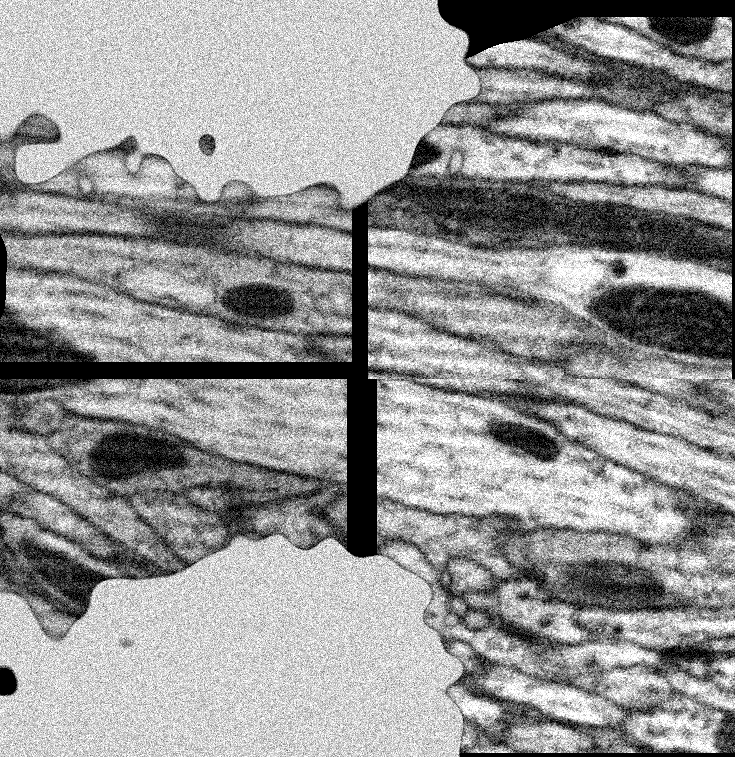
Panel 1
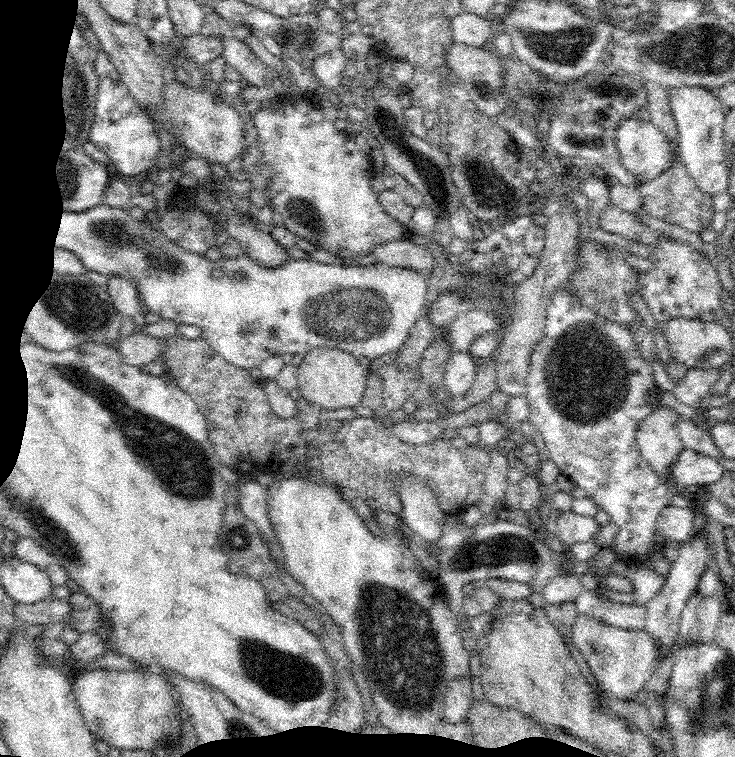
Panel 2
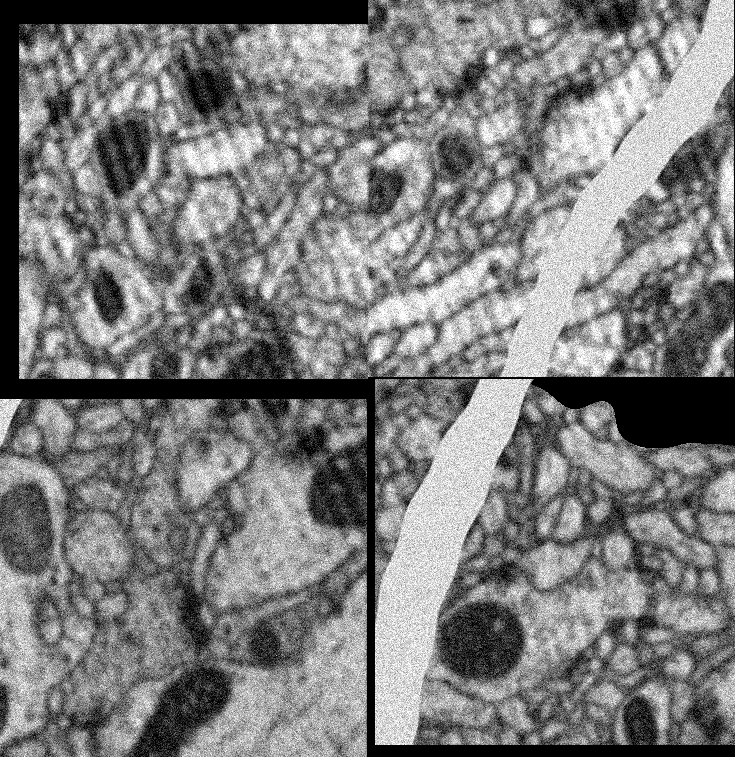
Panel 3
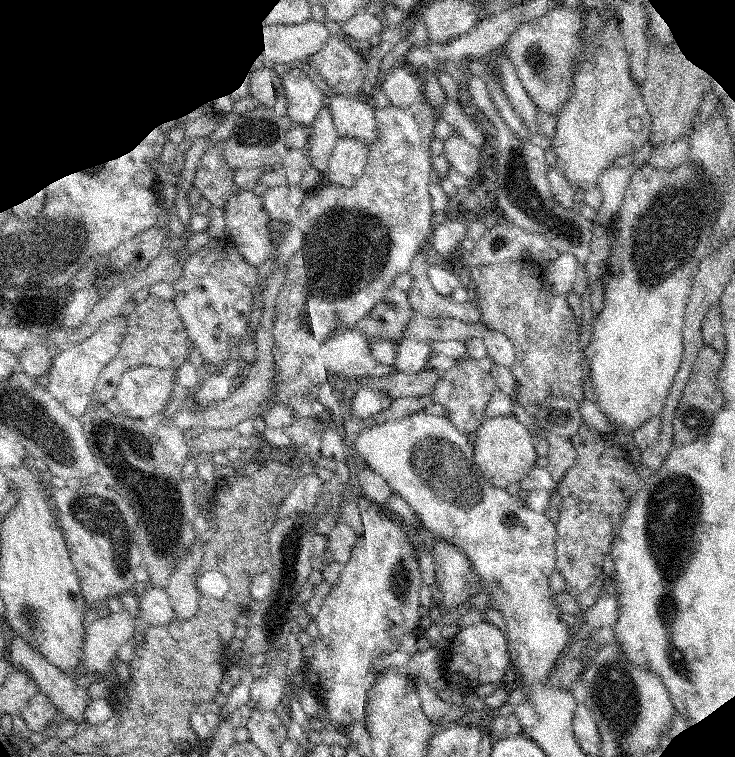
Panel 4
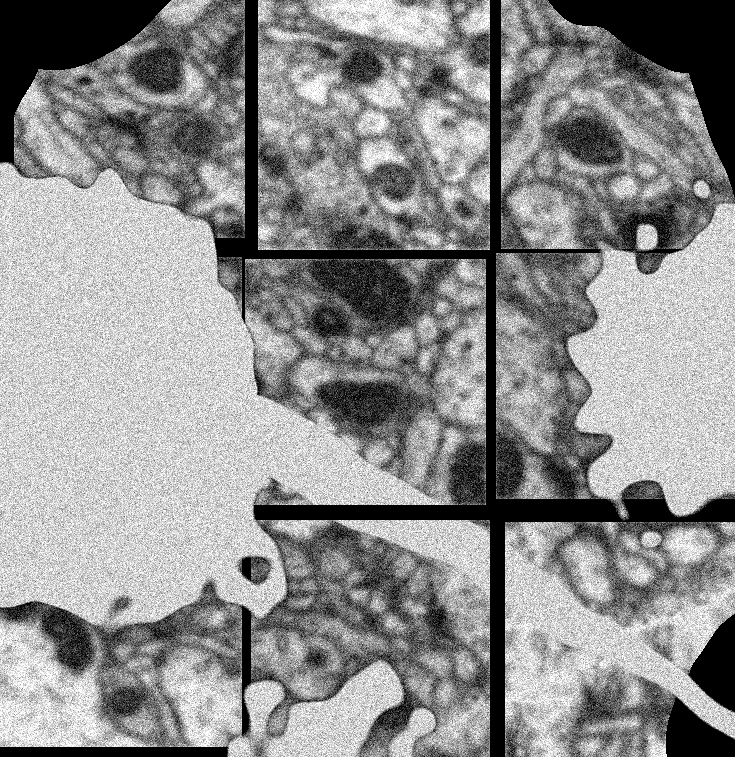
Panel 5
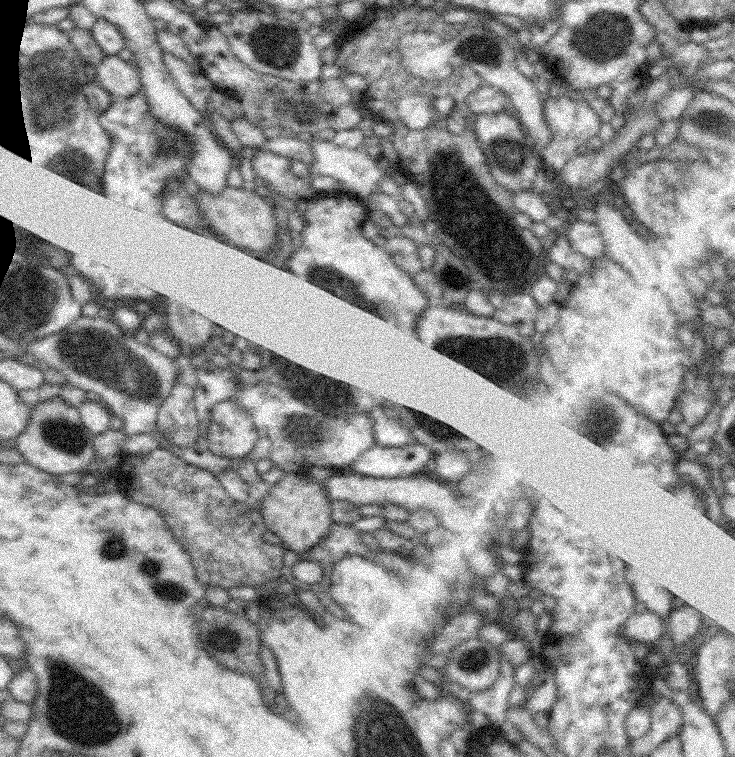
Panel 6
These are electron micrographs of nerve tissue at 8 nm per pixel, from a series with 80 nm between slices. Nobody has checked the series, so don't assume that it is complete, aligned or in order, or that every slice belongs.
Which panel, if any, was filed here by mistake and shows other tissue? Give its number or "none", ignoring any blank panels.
1

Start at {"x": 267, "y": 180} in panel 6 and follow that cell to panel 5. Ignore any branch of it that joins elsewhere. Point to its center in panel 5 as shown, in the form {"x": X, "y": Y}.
{"x": 160, "y": 193}

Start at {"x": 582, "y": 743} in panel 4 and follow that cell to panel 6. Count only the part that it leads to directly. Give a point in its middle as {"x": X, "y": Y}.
{"x": 21, "y": 377}

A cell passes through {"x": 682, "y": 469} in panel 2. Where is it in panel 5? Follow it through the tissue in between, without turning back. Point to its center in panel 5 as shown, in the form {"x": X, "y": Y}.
{"x": 631, "y": 571}

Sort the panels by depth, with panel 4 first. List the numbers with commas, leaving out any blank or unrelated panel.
4, 2, 3, 5, 6

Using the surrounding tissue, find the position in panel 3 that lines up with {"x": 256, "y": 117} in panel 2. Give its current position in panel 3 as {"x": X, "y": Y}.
{"x": 536, "y": 200}

